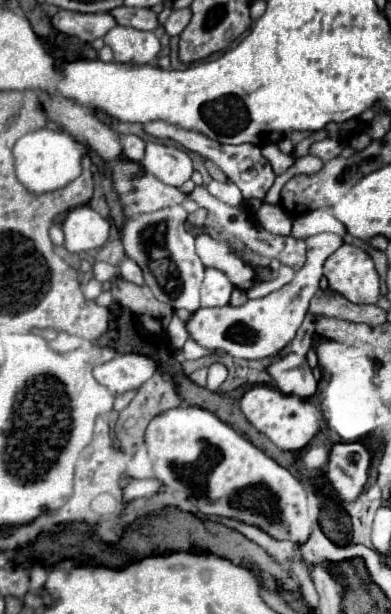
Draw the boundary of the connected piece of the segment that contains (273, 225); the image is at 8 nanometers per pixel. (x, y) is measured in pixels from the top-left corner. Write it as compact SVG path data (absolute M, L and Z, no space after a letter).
M262 204L258 210L258 220L260 220L260 226L272 234L290 236L290 232L292 232L292 218L288 216L288 212L282 206Z

